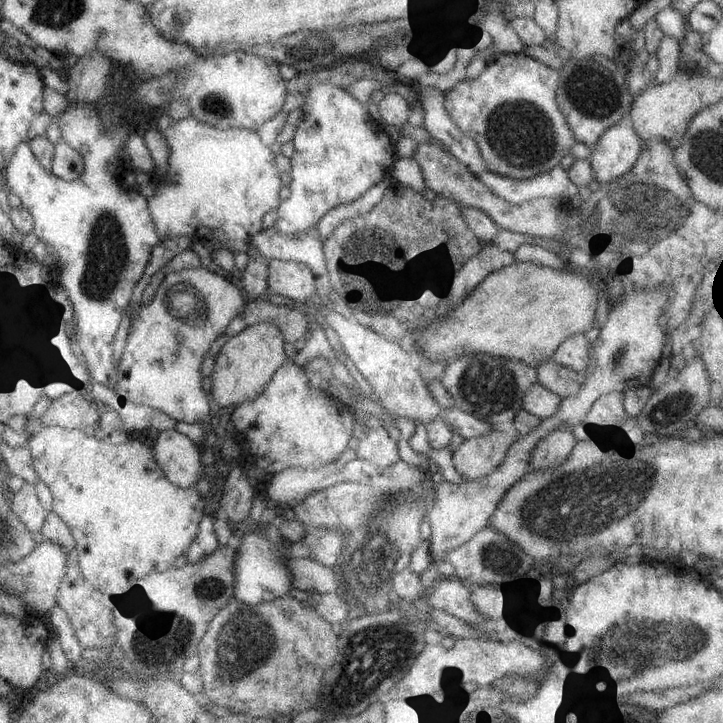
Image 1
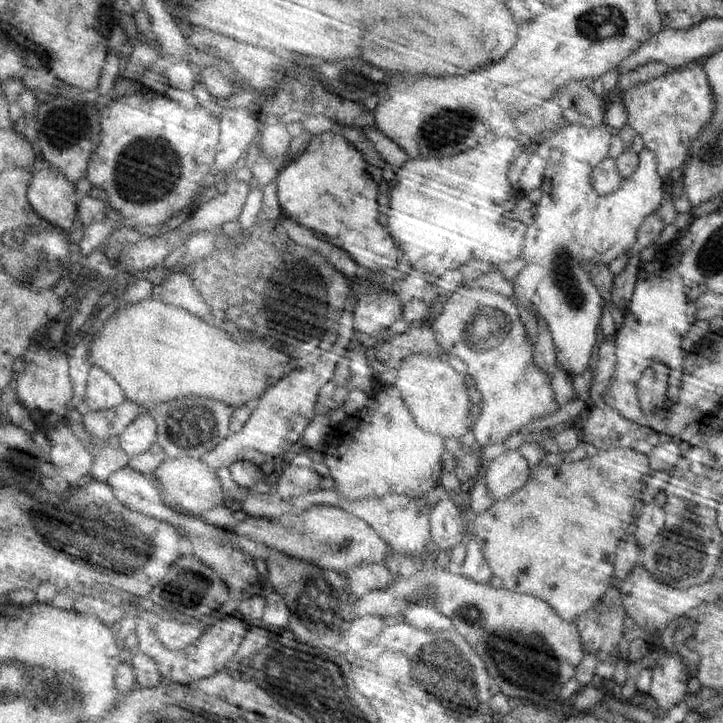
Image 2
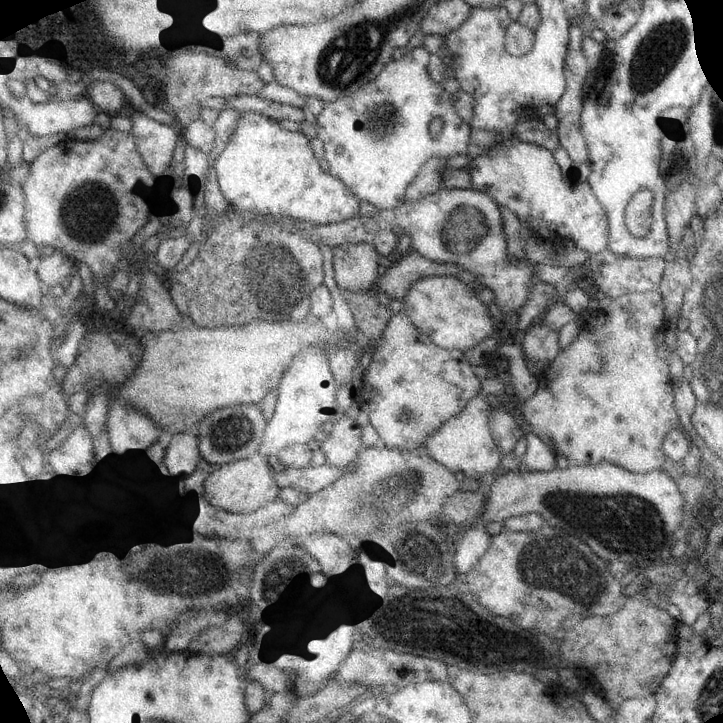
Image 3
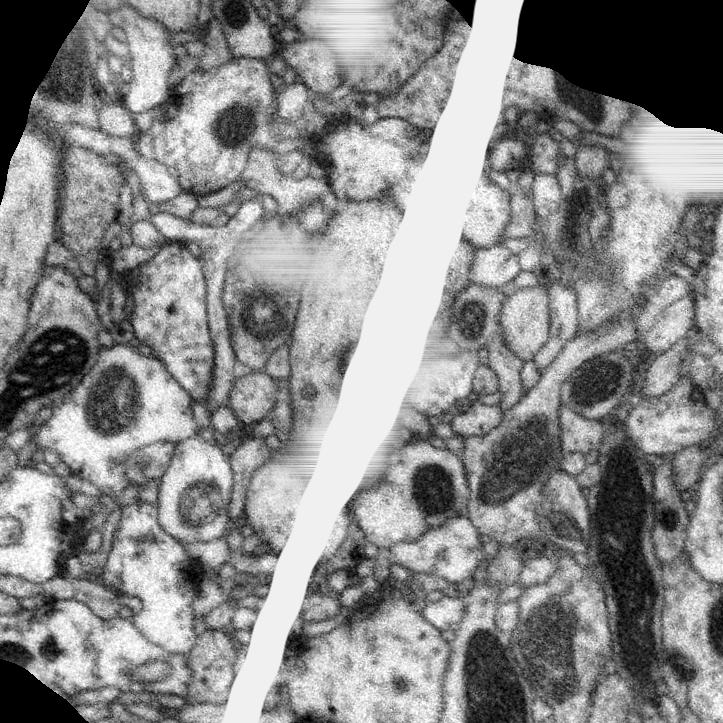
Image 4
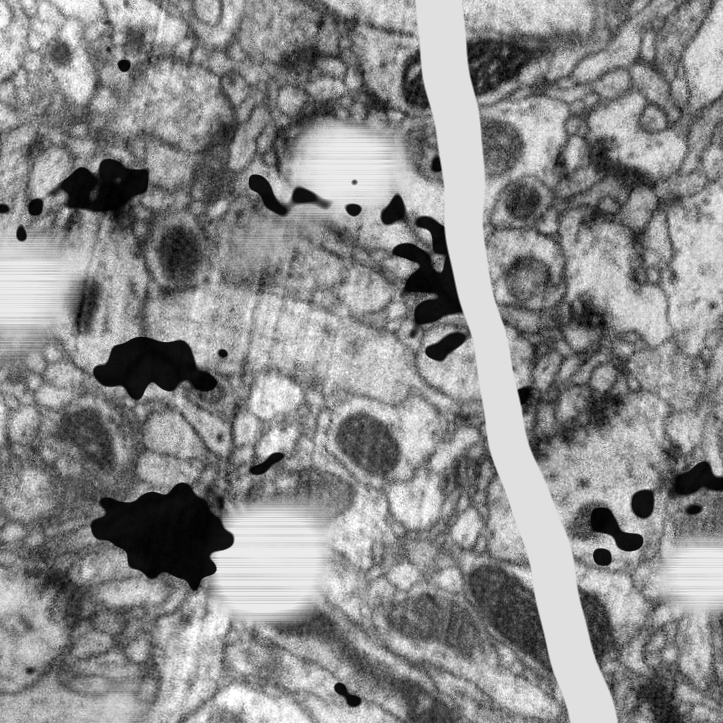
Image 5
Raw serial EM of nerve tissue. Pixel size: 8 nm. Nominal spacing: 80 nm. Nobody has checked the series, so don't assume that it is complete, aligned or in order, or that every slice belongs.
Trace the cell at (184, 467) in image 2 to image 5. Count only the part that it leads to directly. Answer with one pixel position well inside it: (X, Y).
(168, 432)

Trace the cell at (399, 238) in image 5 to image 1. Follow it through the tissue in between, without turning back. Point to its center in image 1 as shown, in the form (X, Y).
(339, 153)

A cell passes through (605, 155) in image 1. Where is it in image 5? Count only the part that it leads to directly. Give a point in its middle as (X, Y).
(54, 180)

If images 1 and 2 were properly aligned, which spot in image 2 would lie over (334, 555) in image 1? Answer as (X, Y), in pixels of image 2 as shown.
(350, 583)

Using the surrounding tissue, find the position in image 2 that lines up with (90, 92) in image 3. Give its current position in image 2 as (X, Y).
(194, 60)

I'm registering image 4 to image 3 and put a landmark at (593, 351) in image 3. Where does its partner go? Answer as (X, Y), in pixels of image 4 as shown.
(325, 654)

